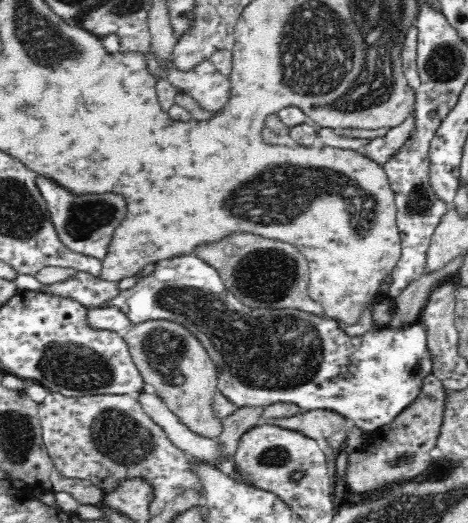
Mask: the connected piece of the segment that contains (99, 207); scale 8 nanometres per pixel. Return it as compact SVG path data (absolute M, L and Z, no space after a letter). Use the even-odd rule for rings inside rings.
M39 176L37 182L60 243L73 252L101 260L106 255L113 228L119 226L125 216L125 202L115 194L75 196L61 186L55 186L53 182L45 182Z

